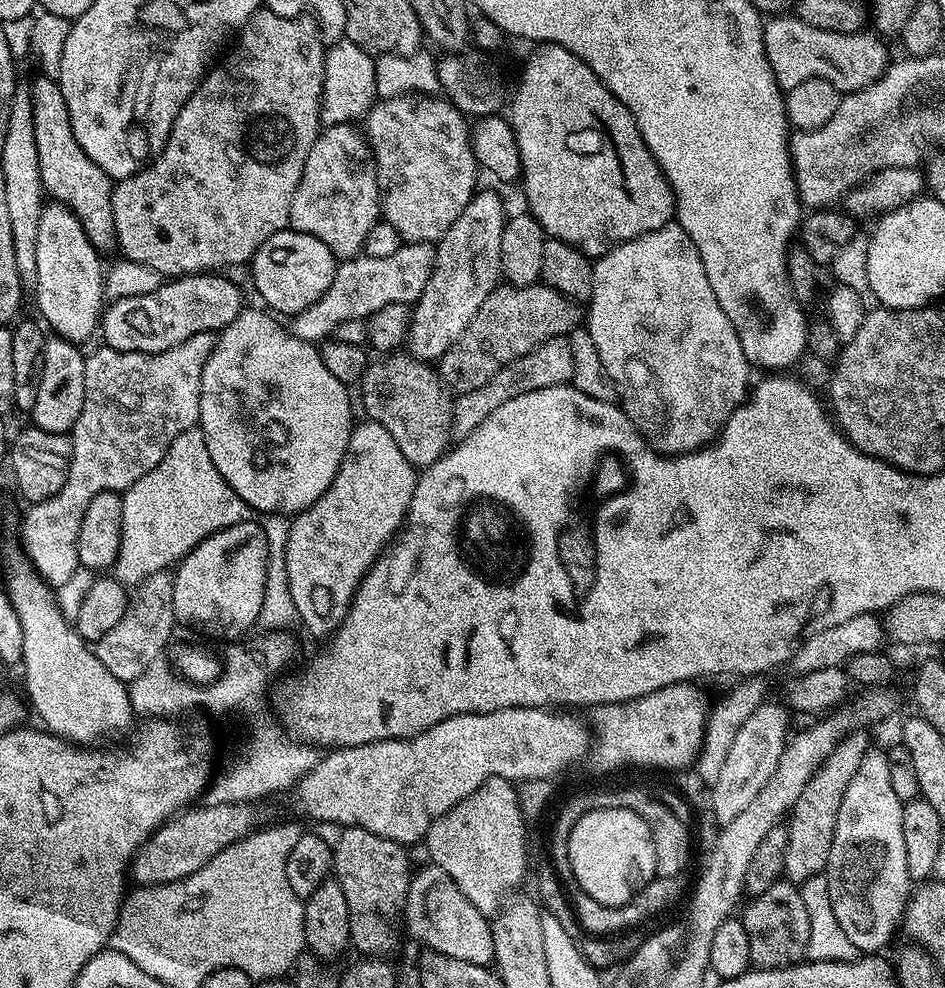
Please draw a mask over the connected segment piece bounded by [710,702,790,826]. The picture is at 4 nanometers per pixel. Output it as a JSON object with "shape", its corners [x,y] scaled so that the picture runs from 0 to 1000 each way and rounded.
{"shape":[[[811,711],[804,715],[799,714],[793,727],[783,734],[777,745],[768,769],[751,794],[753,822],[758,825],[759,835],[765,836],[777,832],[777,828],[781,828],[781,824],[785,824],[785,820],[794,816],[795,810],[802,805],[802,800],[811,796],[815,783],[819,783],[836,745],[836,740],[834,741],[836,721],[829,712],[825,713]]]}

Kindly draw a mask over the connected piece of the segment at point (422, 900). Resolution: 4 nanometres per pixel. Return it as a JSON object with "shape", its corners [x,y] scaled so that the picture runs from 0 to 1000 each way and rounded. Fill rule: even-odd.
{"shape":[[[450,873],[450,879],[440,879],[432,907],[428,911],[425,935],[432,938],[432,943],[444,955],[450,955],[450,961],[467,964],[481,972],[510,976],[513,978],[522,975],[521,966],[521,936],[517,928],[512,927],[503,919],[480,897],[480,893],[472,881],[468,881],[459,873]]]}

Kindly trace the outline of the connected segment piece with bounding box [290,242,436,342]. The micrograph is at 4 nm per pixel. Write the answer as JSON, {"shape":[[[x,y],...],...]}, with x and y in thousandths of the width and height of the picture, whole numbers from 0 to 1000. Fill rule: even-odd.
{"shape":[[[424,246],[423,251],[413,257],[413,261],[392,261],[384,257],[375,263],[365,263],[353,277],[353,285],[349,285],[349,294],[314,320],[308,321],[307,334],[315,342],[331,346],[342,346],[354,337],[362,326],[370,326],[370,322],[388,324],[404,310],[414,308],[439,309],[440,304],[451,294],[451,285],[455,281],[461,266],[461,256],[455,247]]]}

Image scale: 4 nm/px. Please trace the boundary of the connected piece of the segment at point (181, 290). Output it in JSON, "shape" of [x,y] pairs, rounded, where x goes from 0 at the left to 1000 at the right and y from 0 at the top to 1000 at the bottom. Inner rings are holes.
{"shape":[[[210,275],[205,279],[187,279],[169,286],[167,294],[159,294],[159,298],[146,298],[142,302],[125,302],[117,305],[106,322],[104,336],[107,341],[110,339],[109,347],[126,356],[163,358],[180,354],[205,342],[205,338],[232,337],[240,328],[248,326],[248,322],[252,322],[255,312],[260,308],[253,289],[237,279],[240,278],[223,275]]]}

